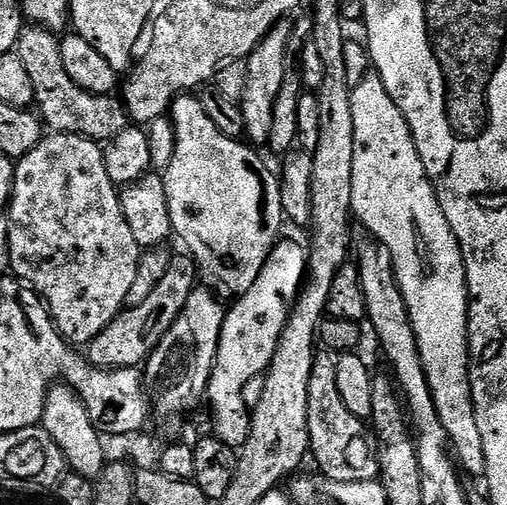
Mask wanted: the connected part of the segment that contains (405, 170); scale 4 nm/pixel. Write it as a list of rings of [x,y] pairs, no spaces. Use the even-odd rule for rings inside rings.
[[[368,72],[351,92],[353,112],[353,192],[351,193],[351,213],[376,238],[374,241],[387,249],[391,257],[390,273],[403,297],[403,304],[413,328],[417,342],[417,352],[429,382],[429,392],[437,410],[437,416],[447,433],[447,441],[458,465],[468,470],[473,477],[482,479],[487,473],[485,452],[481,448],[481,434],[477,432],[477,420],[473,412],[471,385],[467,375],[467,279],[463,272],[463,260],[458,245],[449,240],[451,233],[435,195],[435,187],[427,178],[423,161],[415,147],[415,137],[411,134],[405,116],[393,104],[385,84],[378,74]]]

